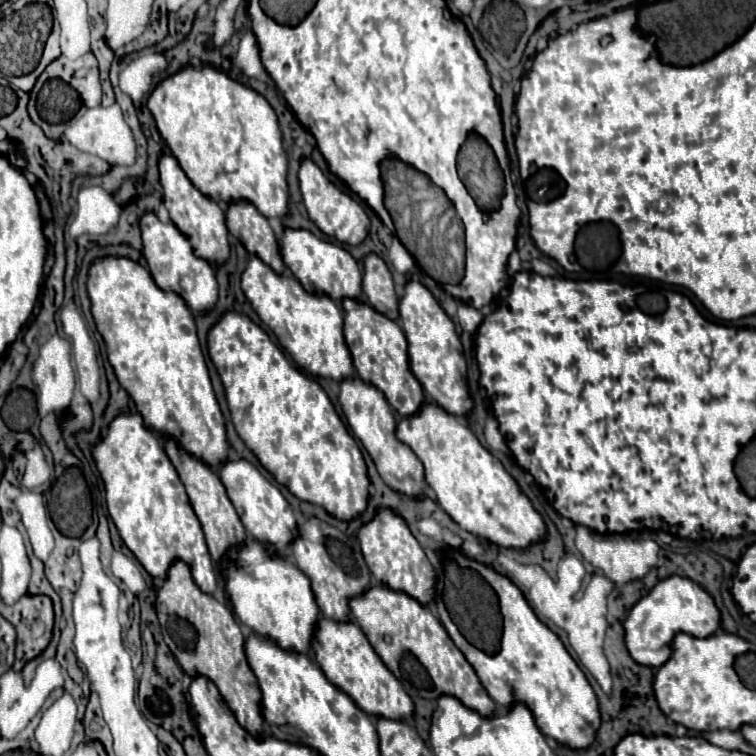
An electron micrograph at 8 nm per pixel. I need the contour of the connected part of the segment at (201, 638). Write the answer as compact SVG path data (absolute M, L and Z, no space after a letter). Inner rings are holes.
M175 560L167 570L161 588L157 590L155 610L161 622L165 644L175 654L183 670L189 676L201 674L213 680L223 700L229 704L231 712L239 720L239 724L245 730L249 730L249 734L255 736L261 734L263 730L263 718L259 712L261 690L257 686L255 674L249 670L249 664L245 660L245 652L243 652L245 640L231 608L227 604L221 604L215 596L201 592L191 578L189 566L183 560Z

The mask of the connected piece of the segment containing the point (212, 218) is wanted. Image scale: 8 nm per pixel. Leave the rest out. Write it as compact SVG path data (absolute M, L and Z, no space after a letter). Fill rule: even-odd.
M161 154L159 156L159 182L163 186L163 204L169 210L171 222L191 240L193 250L215 264L223 264L229 256L229 240L227 240L227 226L225 226L225 216L223 210L215 200L209 196L201 194L191 180L185 176L181 166L177 164L175 156L171 154Z

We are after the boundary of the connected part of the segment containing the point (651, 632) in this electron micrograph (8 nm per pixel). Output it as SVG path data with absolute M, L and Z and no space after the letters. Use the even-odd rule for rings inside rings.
M669 576L653 586L627 614L625 622L625 646L631 658L649 668L659 668L671 654L671 640L677 632L685 632L695 638L707 638L719 628L719 610L713 598L693 580L681 576Z

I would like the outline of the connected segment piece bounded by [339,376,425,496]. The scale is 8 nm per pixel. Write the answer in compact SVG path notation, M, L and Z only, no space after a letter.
M357 376L345 378L341 382L339 404L343 408L343 414L353 430L353 434L361 440L361 444L373 458L383 482L397 492L403 492L409 496L421 496L423 486L425 486L423 466L421 466L419 458L413 454L413 450L409 450L409 446L405 446L403 442L399 442L395 438L395 422L397 420L393 416L391 406L385 400L385 396L381 394L381 390L377 390L373 384L361 382L361 378L357 378Z

